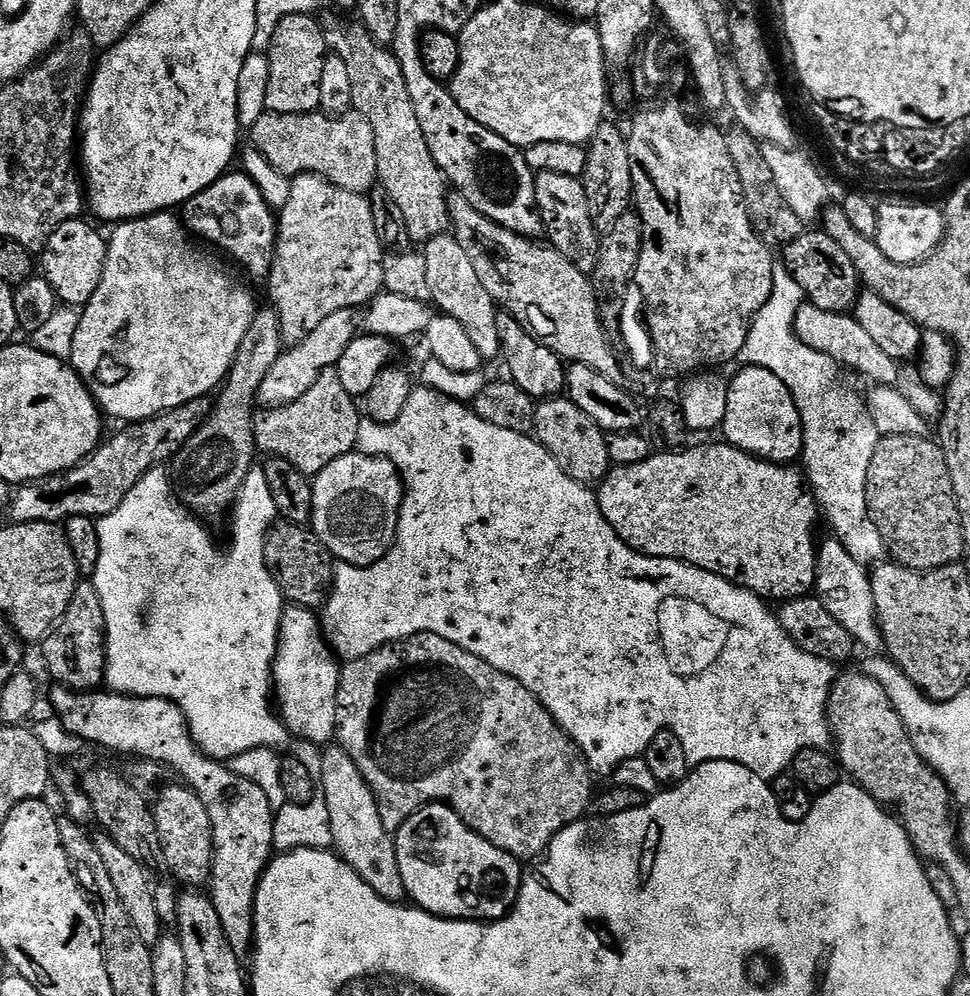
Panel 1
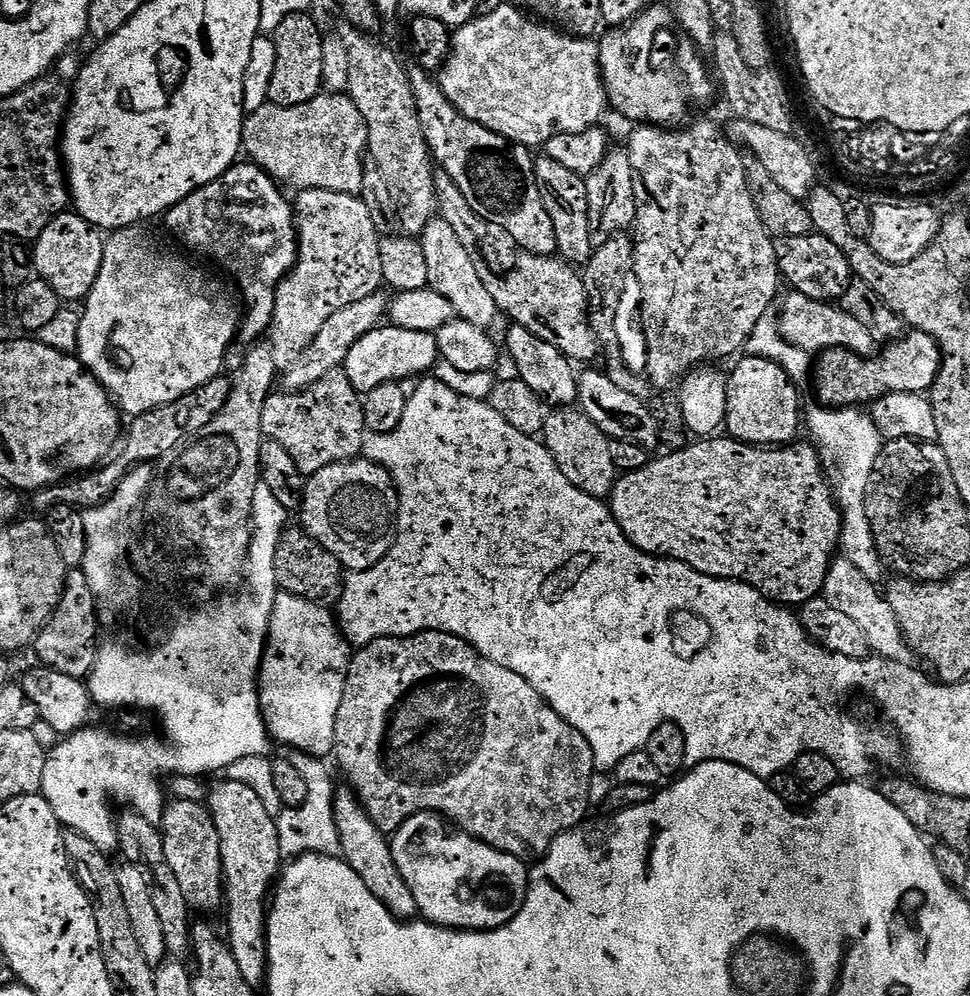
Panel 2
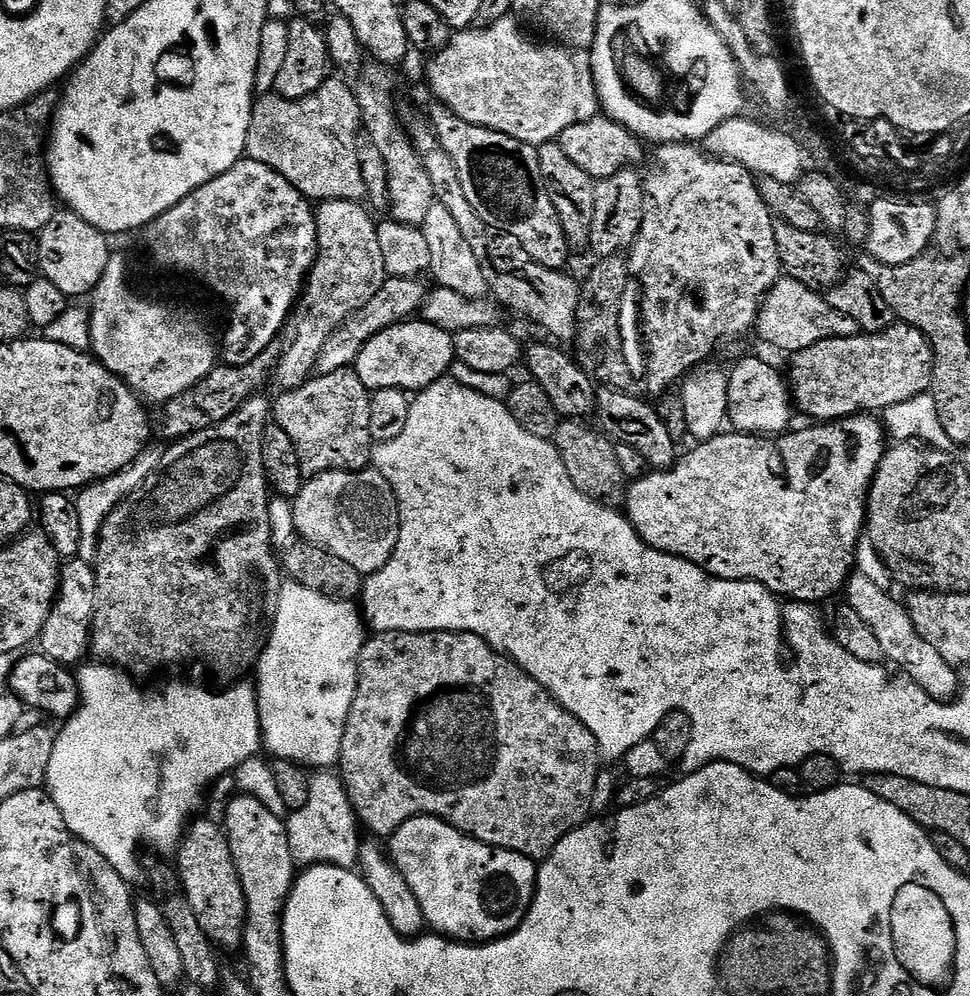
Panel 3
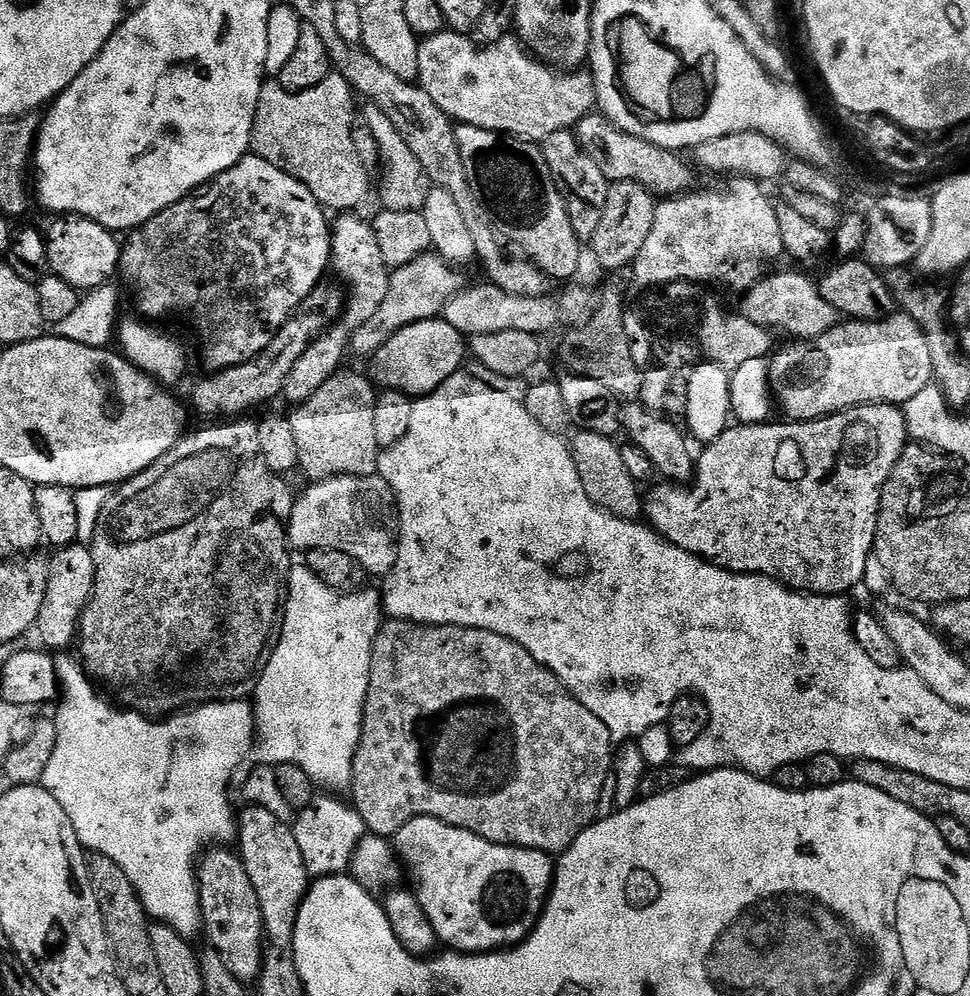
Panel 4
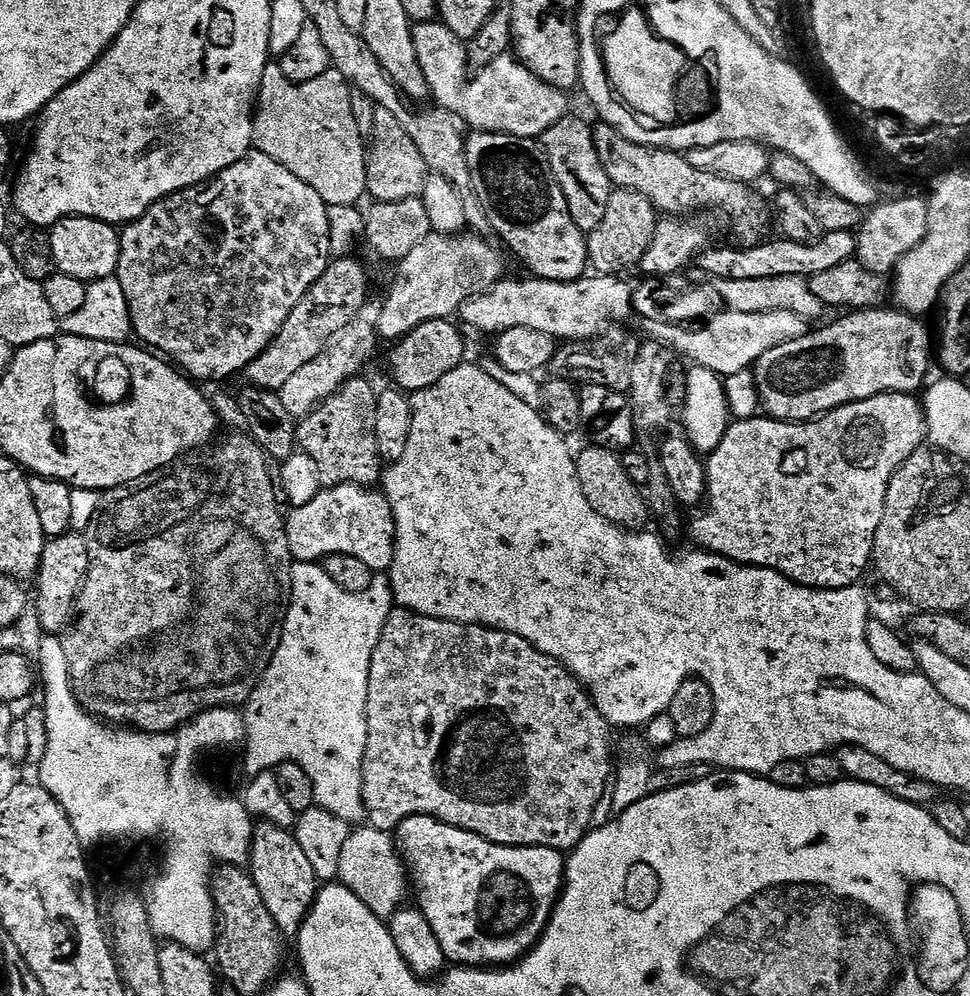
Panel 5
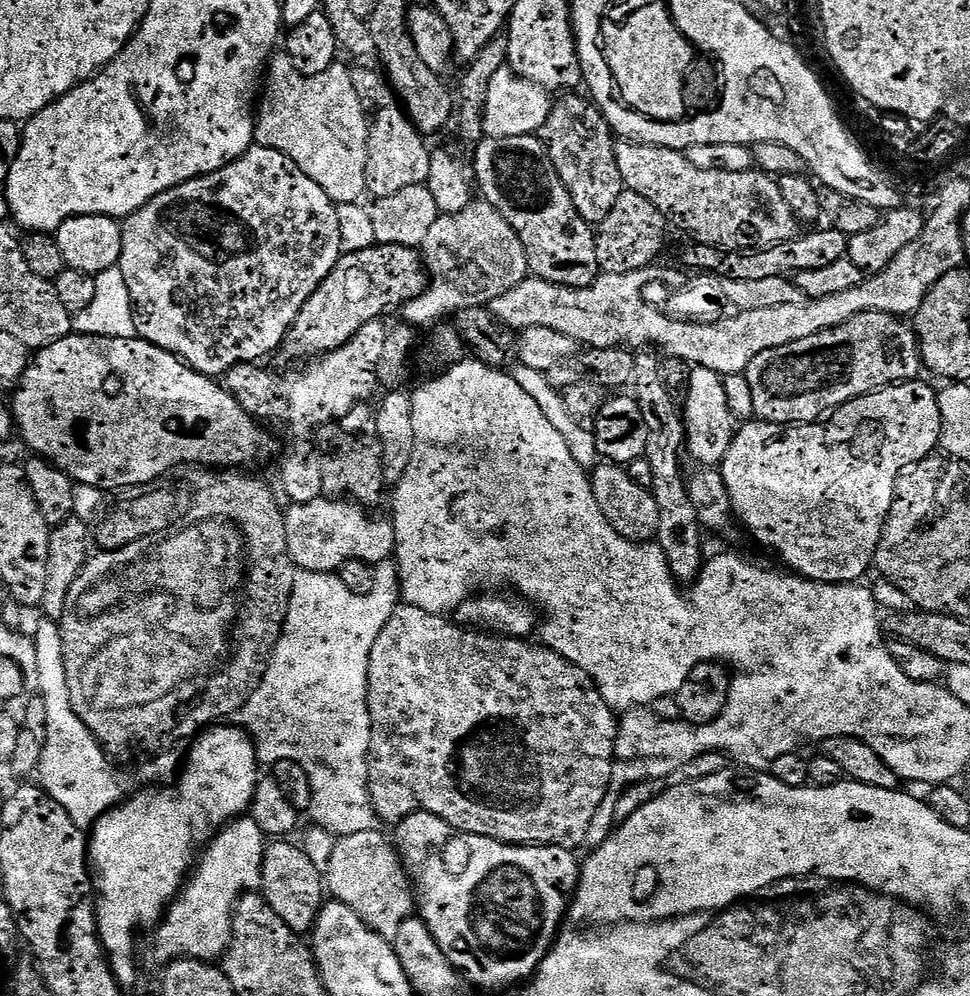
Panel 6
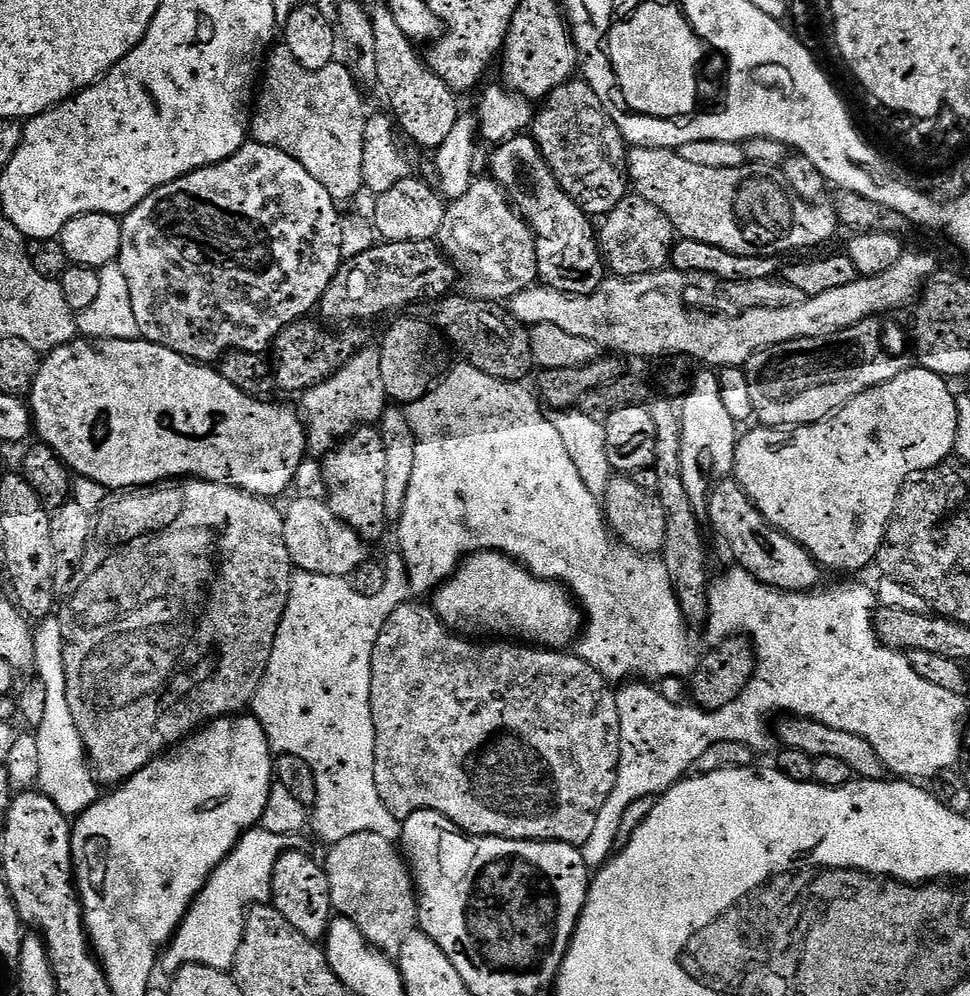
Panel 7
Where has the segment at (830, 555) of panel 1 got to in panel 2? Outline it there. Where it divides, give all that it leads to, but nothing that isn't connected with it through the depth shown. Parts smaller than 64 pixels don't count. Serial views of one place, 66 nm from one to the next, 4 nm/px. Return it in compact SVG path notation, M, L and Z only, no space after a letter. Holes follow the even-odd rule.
M837 558L832 561L832 568L826 576L823 599L829 600L834 606L842 610L866 634L869 649L879 659L894 662L909 663L910 649L902 630L898 626L898 618L890 606L890 602L883 591L880 592L868 581L868 576L852 560Z

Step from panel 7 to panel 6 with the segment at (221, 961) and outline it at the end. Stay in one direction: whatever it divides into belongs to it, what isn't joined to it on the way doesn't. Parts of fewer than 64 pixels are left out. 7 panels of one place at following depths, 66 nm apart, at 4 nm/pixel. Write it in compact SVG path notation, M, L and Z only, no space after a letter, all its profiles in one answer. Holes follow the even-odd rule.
M245 814L219 829L203 849L180 895L168 905L156 932L156 956L163 962L181 958L216 962L228 950L232 937L232 911L246 892L257 891L262 882L266 837L258 822Z

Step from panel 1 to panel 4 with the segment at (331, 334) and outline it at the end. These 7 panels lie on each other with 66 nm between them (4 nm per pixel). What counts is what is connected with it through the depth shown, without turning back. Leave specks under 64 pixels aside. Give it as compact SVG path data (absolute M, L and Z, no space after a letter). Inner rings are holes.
M435 254L419 256L414 262L395 269L388 277L388 289L386 298L382 298L382 306L378 306L378 310L374 310L372 317L357 327L360 328L357 332L351 333L351 351L353 353L356 351L358 355L365 356L365 358L371 357L396 331L402 330L406 325L439 317L444 307L450 302L450 298L454 298L465 287L466 281L455 271L459 272L449 261Z

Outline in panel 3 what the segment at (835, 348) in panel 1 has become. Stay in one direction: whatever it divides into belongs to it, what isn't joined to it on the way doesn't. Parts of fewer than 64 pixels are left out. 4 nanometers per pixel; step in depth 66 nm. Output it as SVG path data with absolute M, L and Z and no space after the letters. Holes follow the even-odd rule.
M781 278L777 280L768 295L756 319L755 335L760 335L772 348L780 352L795 354L806 350L806 346L814 346L814 342L822 342L826 338L850 338L861 335L858 322L854 318L846 318L846 314L838 314L834 306L817 289L808 288L802 282Z

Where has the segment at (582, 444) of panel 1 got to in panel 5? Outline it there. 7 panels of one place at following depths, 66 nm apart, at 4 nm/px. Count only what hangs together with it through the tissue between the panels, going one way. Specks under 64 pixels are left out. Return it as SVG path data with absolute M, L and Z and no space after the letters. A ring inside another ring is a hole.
M587 447L575 457L578 482L582 486L582 494L586 494L586 502L590 502L590 506L599 516L626 532L647 529L650 504L645 499L641 485L630 482L630 477L624 469L623 459L609 448Z

